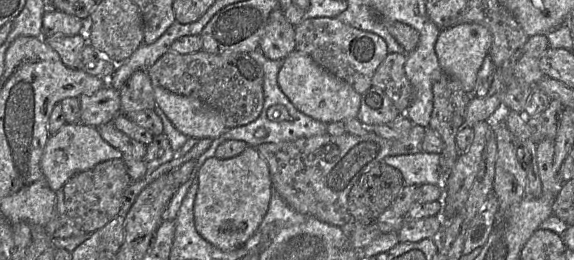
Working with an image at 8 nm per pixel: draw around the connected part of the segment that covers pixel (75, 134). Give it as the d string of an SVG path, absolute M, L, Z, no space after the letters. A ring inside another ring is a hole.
M66 122L48 138L41 158L41 170L50 188L57 191L73 175L114 158L122 158L122 153L101 137L98 127Z

